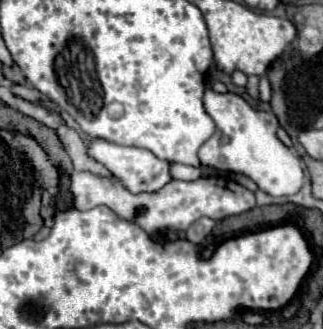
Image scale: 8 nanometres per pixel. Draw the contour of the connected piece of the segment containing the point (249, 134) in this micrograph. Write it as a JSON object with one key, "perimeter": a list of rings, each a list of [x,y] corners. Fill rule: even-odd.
{"perimeter":[[[211,89],[205,91],[203,99],[207,115],[215,121],[215,133],[199,147],[199,159],[203,165],[221,171],[243,173],[251,177],[261,191],[269,195],[293,195],[303,185],[303,161],[293,155],[289,147],[285,147],[277,139],[277,117],[271,111],[253,109],[243,97],[235,93],[215,93]]]}

